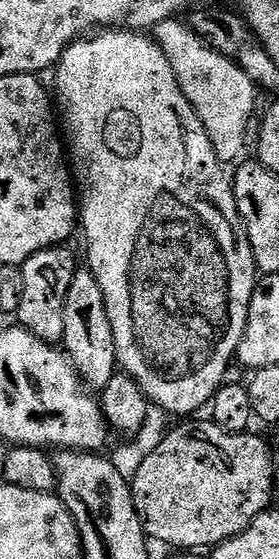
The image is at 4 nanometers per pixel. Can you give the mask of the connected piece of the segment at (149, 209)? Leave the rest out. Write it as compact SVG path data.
M122 27L114 31L99 31L94 35L84 36L65 50L54 73L53 93L57 98L61 133L65 138L65 149L69 154L70 168L73 170L73 185L77 190L77 221L81 226L81 237L83 233L84 239L87 240L85 265L97 279L97 287L101 289L105 301L118 368L138 383L154 408L156 405L167 413L176 413L179 419L198 414L195 412L202 405L203 408L210 406L211 398L224 384L223 376L227 373L227 364L236 360L239 340L243 338L247 322L249 303L257 284L254 259L251 258L247 247L241 247L240 238L235 238L237 214L232 182L227 177L223 178L224 166L215 157L213 143L209 143L209 135L201 119L193 111L189 99L185 99L185 95L179 89L179 84L175 81L173 71L161 47L150 36L139 31L128 31Z

